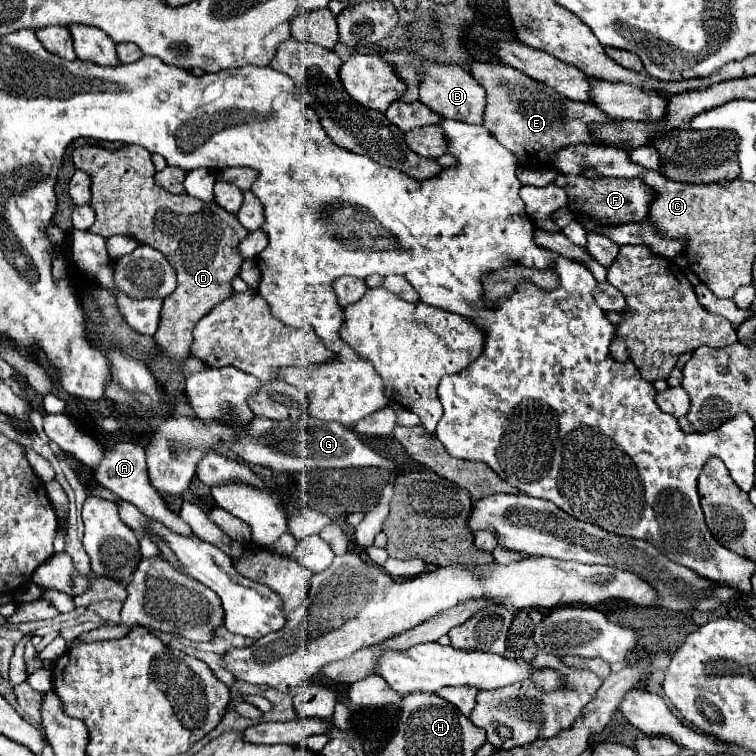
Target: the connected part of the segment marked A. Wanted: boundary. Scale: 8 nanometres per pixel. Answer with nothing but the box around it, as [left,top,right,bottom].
[93,442,191,536]

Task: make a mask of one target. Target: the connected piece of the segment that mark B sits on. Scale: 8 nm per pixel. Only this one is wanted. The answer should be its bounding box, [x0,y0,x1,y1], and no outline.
[419,62,485,124]

